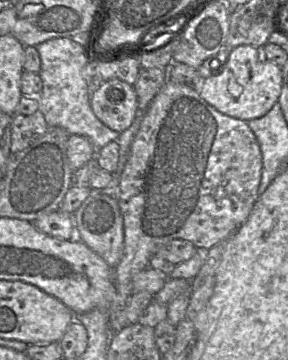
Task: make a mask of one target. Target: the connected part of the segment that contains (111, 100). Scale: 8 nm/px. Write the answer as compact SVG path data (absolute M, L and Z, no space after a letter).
M116 78L102 83L90 96L90 106L104 125L118 133L128 129L138 115L133 86Z

